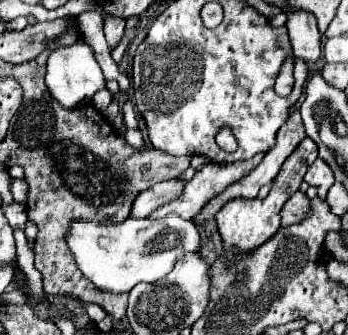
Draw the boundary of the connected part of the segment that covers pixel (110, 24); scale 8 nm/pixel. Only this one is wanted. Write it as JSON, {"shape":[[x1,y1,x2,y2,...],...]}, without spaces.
{"shape":[[107,16,104,19,104,34,111,49,114,49,124,35,126,20]]}

